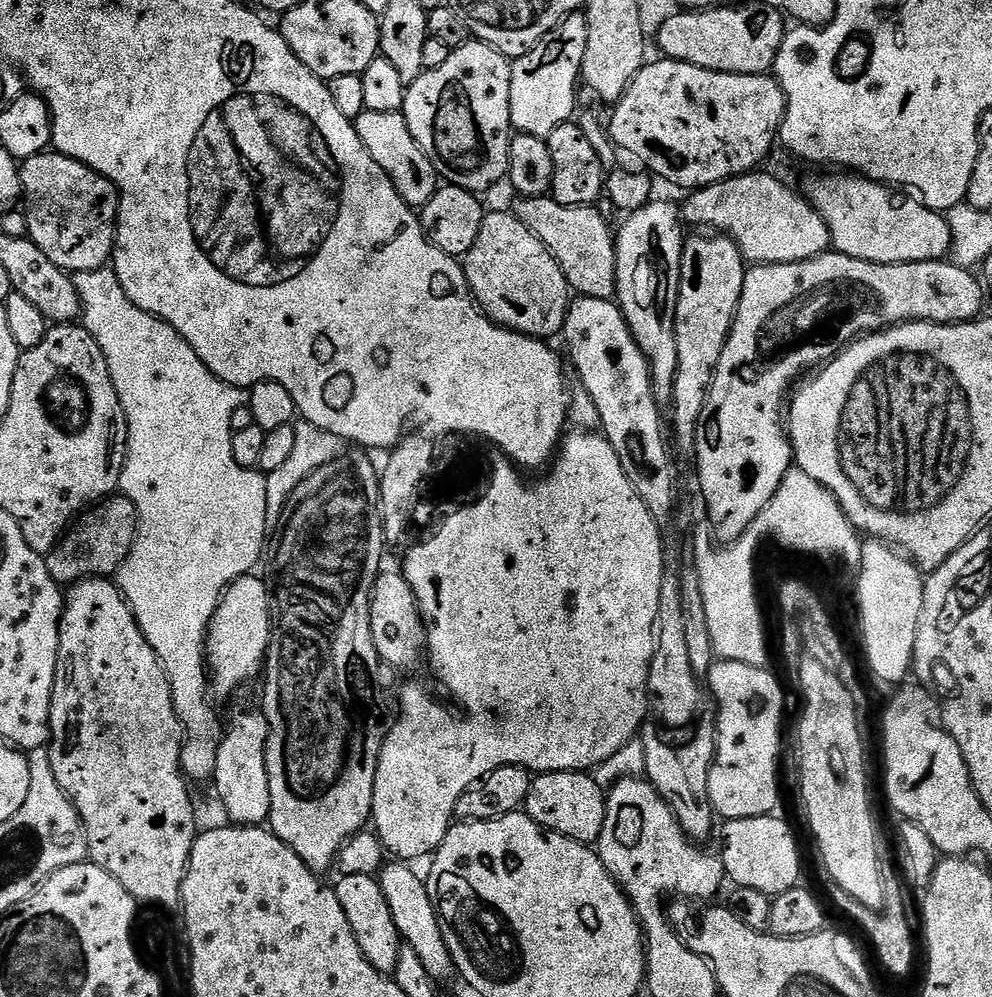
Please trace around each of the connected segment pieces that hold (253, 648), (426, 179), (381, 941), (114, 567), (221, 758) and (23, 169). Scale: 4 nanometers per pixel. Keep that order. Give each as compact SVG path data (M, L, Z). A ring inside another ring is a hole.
M256 574L240 576L228 585L214 618L208 627L206 663L210 673L213 693L228 696L239 684L261 675L262 665L268 655L268 639L272 637L270 615L270 588Z
M365 110L354 122L358 130L358 138L362 138L362 146L370 150L370 158L386 170L390 182L394 182L394 190L413 210L424 207L430 198L434 198L438 187L436 168L426 158L426 154L414 142L414 134L410 134L403 111L387 112L386 110Z
M340 876L337 881L334 884L336 897L338 902L342 902L342 910L350 922L350 930L354 930L354 938L358 938L358 946L366 962L370 962L370 966L379 972L395 973L402 941L398 926L394 926L386 894L382 894L380 889L379 879L376 876Z
M113 494L99 501L69 527L44 556L50 578L54 578L61 586L71 586L79 580L90 580L94 576L115 577L134 546L139 527L140 516L128 496Z
M240 710L231 716L230 722L227 721L225 727L225 735L219 744L218 758L215 759L215 774L212 779L212 786L215 786L216 794L227 816L231 819L229 821L233 825L239 827L257 827L263 825L267 821L270 810L270 788L269 788L269 775L266 774L265 748L268 738L269 738L269 724L266 722L264 715L261 711L256 710L256 712L254 712L252 710Z
M45 150L31 156L20 164L20 181L24 187L22 208L28 218L27 239L34 241L38 250L54 262L54 266L69 274L98 270L111 261L112 248L116 245L116 215L120 209L120 195L114 186L102 174L90 166L78 162L69 156L61 156L55 150Z

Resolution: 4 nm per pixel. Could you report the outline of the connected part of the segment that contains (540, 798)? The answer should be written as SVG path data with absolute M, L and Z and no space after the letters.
M542 772L533 779L528 797L524 799L523 811L534 822L538 822L543 828L548 828L552 832L557 832L563 836L569 836L571 840L576 840L579 844L589 846L595 845L602 834L602 826L606 822L606 810L608 801L605 789L594 782L594 778L588 772Z

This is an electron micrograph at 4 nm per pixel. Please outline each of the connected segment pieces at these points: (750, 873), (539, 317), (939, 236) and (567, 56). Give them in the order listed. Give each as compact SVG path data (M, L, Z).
M769 814L758 818L738 818L723 825L724 871L735 887L762 890L762 894L775 898L801 883L800 848L796 845L796 836L791 826L778 817Z
M489 211L478 242L463 261L472 297L481 312L502 328L537 338L559 337L570 303L570 289L550 250L511 211Z
M840 175L844 176L816 176L802 188L808 203L816 209L822 222L826 222L835 251L875 264L942 260L951 253L952 235L947 215L927 208L915 195L893 191L866 176Z
M569 14L552 32L547 32L540 43L535 44L525 56L515 57L511 61L510 78L510 118L512 127L522 136L547 138L558 126L569 123L578 108L578 87L576 80L581 79L580 67L582 54L586 54L586 26L588 17L584 14Z

